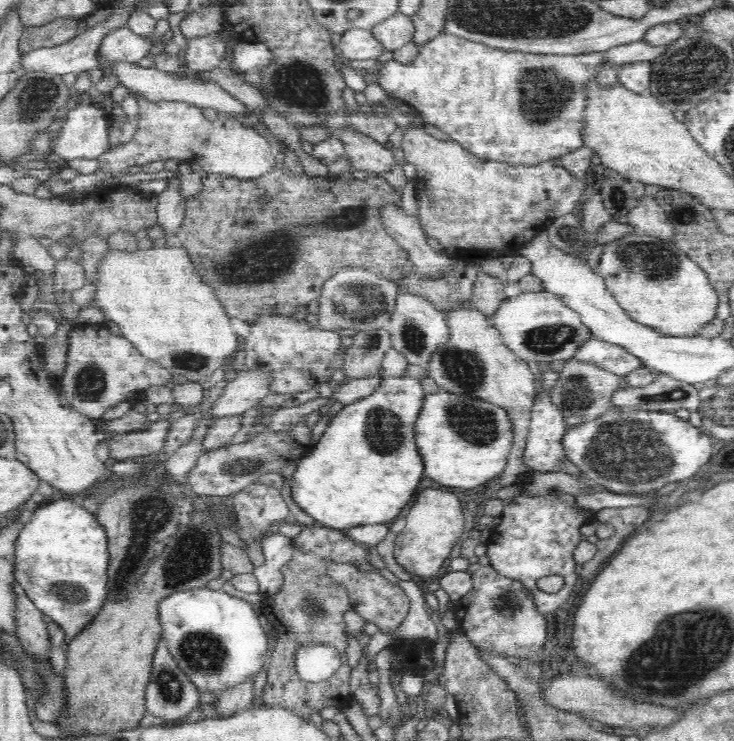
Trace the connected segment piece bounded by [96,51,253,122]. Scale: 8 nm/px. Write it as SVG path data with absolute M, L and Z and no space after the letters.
M101 51L96 52L102 70L110 69L117 76L119 83L128 88L130 92L140 93L143 98L150 102L187 102L200 108L214 108L218 113L224 116L230 116L233 120L243 122L244 118L248 117L253 111L250 111L244 103L232 97L220 85L210 81L201 79L194 80L186 77L185 74L178 76L156 69L155 67L144 68L137 63L130 64L129 62L105 62L101 58Z

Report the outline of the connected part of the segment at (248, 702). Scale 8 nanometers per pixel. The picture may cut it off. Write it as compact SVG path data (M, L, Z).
M253 676L250 681L229 687L223 694L220 694L213 704L216 714L220 718L226 718L236 714L236 712L252 709L254 707L252 702L254 683Z

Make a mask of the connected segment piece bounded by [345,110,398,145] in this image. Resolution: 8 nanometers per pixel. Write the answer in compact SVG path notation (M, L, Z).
M362 110L360 112L354 111L354 114L350 113L346 118L345 125L352 131L370 136L382 145L389 142L390 136L398 127L390 116L376 117L372 114L362 114Z

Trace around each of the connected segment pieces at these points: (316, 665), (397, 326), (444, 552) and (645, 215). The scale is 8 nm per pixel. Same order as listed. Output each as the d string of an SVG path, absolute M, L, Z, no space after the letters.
M301 645L295 663L301 681L318 683L331 678L339 670L341 657L332 645Z
M402 290L398 292L388 327L393 349L401 352L408 363L421 367L426 367L434 350L438 350L438 346L442 346L450 338L444 313L436 310L429 300Z
M428 488L420 492L414 506L410 508L410 514L404 520L404 530L397 535L393 544L395 559L406 572L424 579L435 575L464 532L463 508L460 508L458 496L446 490Z
M644 194L639 206L627 215L627 223L654 238L671 240L674 236L674 227L668 220L660 201L654 196Z

